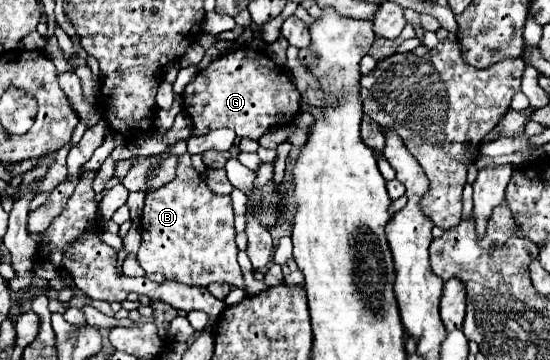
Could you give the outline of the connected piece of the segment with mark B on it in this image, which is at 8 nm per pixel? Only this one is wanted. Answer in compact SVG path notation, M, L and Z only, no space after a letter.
M190 153L178 157L176 177L170 183L146 193L140 233L142 245L136 259L146 273L162 273L170 281L198 287L218 281L244 289L242 271L236 261L238 247L234 243L232 199L230 195L210 191L206 181L192 167Z

